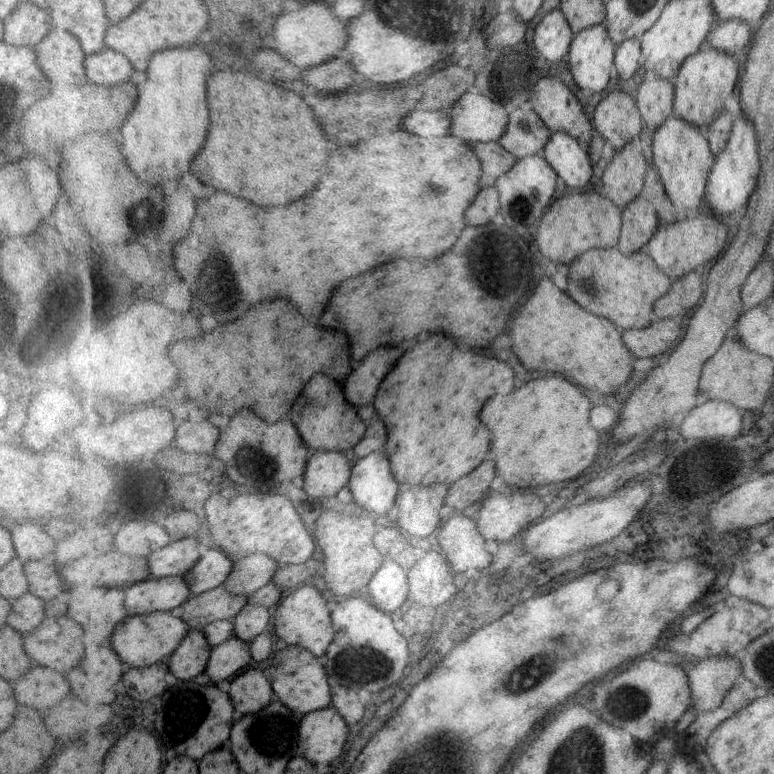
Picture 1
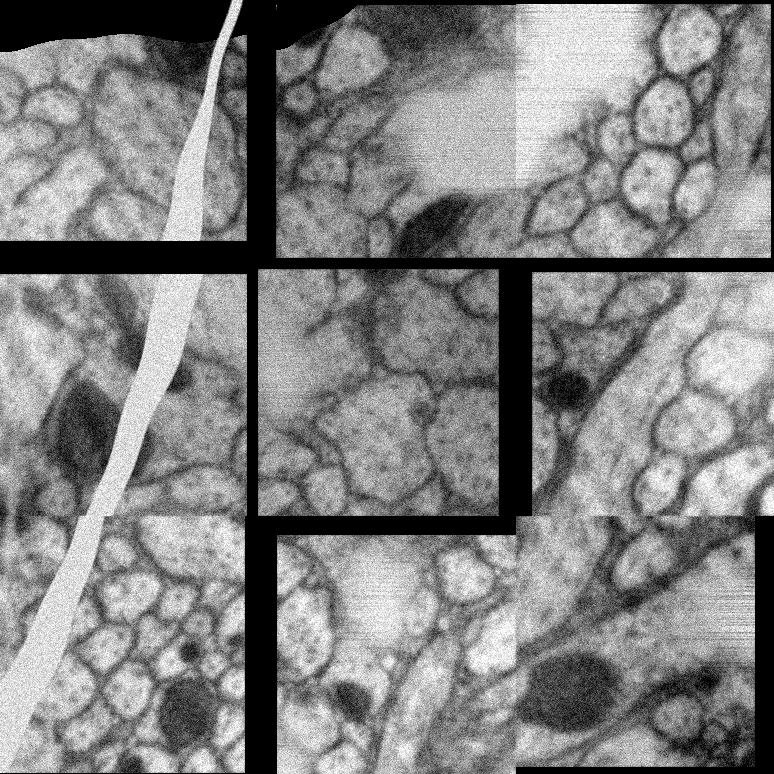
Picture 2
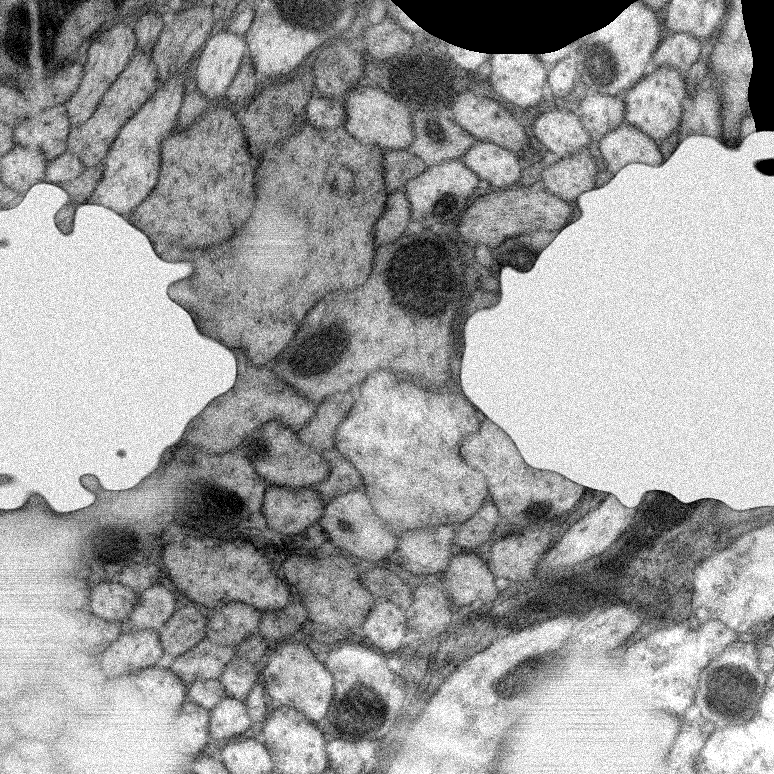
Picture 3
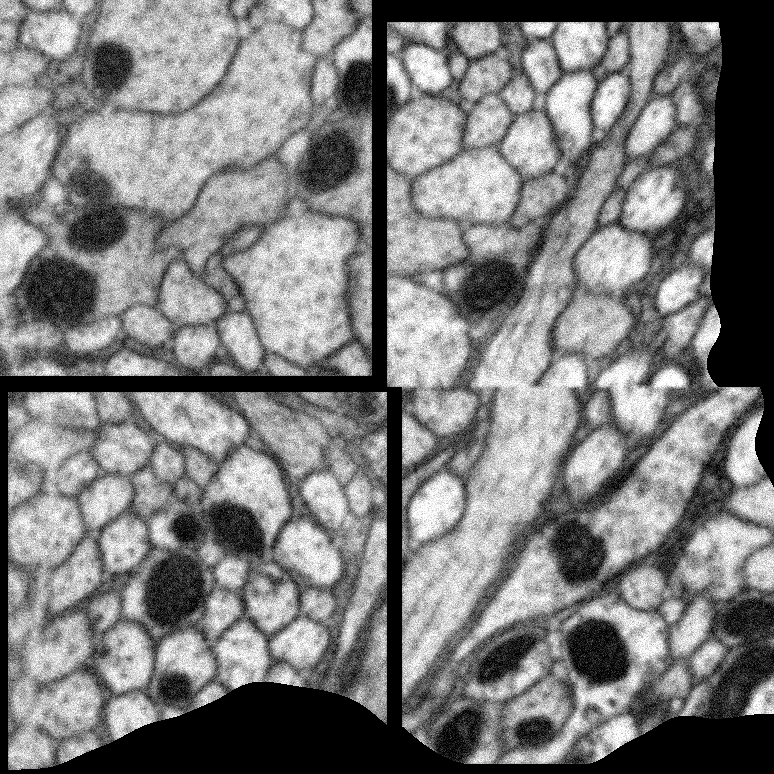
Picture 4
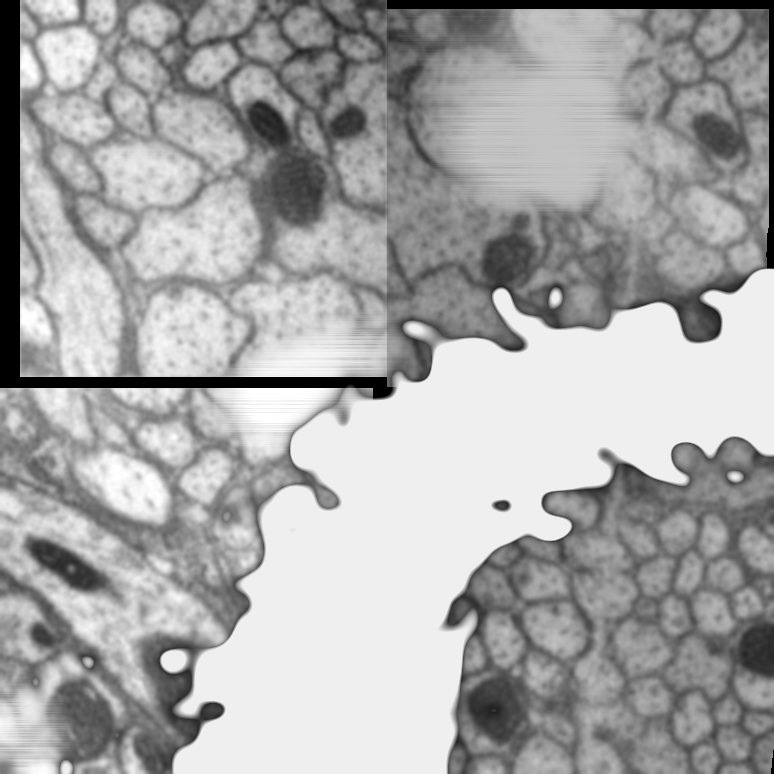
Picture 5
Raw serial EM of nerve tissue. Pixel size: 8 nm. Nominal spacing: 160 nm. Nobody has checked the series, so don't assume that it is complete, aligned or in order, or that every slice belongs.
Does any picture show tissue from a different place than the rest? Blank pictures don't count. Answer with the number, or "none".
none

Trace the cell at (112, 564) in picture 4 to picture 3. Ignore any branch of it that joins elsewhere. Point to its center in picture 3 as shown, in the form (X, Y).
(190, 732)

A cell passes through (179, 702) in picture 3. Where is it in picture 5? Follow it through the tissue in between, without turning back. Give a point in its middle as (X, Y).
(556, 628)

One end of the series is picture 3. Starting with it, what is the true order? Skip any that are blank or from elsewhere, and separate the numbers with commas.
3, 1, 5, 2, 4

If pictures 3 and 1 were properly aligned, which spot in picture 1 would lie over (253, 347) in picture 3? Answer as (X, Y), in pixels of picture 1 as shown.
(314, 293)

